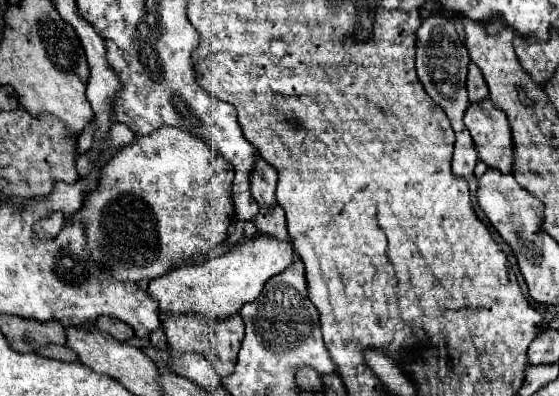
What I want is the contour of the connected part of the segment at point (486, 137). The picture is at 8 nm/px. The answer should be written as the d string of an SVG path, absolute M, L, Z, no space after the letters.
M485 98L469 104L463 120L473 138L479 160L483 160L489 168L511 174L515 144L507 114L499 110L491 98Z

